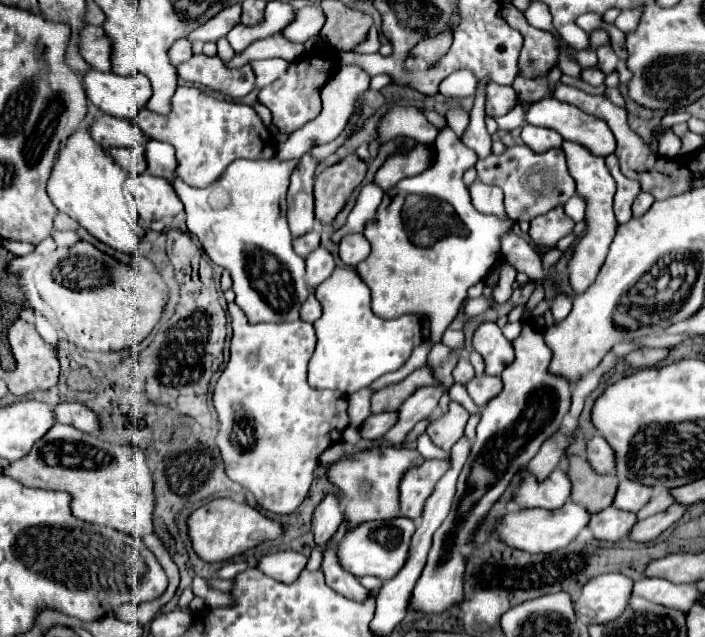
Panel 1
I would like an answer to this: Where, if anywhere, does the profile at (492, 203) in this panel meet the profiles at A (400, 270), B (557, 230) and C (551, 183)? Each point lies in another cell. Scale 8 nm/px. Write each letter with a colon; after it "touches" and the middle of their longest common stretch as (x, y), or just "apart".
A: touches (480, 211)
B: apart
C: touches (501, 191)

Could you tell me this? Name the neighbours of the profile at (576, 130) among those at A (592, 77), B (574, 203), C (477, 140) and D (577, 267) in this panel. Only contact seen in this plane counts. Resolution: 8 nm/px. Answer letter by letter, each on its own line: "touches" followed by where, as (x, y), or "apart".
A: apart
B: apart
C: apart
D: touches (585, 147)

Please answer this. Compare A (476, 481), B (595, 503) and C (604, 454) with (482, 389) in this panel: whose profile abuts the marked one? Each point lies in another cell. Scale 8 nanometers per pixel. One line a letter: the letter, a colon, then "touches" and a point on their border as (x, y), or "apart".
A: touches (496, 395)
B: apart
C: apart

